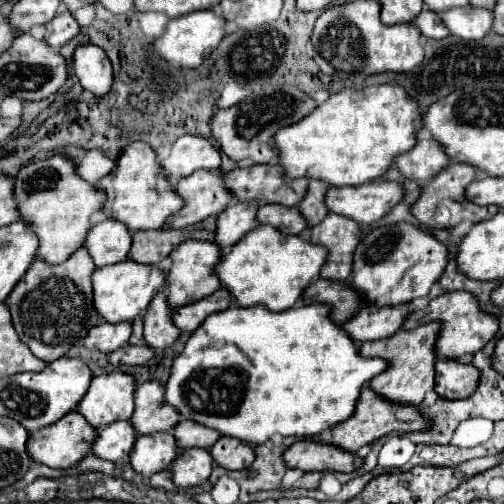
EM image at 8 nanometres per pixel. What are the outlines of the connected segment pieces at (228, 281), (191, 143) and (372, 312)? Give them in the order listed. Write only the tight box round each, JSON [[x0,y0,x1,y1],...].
[[214,225,324,311],[160,135,220,177],[342,305,412,343]]

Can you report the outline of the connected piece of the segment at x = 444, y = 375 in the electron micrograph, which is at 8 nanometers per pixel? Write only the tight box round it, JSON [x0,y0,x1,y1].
[434,359,478,399]

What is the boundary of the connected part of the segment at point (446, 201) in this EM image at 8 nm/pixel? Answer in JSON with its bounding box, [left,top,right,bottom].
[410,163,498,229]

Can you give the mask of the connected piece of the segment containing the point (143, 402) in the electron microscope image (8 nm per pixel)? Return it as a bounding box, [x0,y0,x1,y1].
[132,381,178,435]

